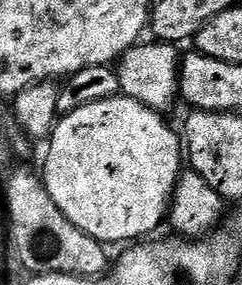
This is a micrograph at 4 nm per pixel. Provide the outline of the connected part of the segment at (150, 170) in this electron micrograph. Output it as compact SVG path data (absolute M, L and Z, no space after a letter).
M119 93L113 95L111 99L92 101L92 105L84 105L72 113L62 115L58 122L55 123L54 131L50 134L48 140L48 146L50 146L50 148L46 151L46 164L40 167L40 174L43 183L46 184L48 193L52 197L52 201L56 201L56 205L60 205L60 213L64 213L64 217L68 217L68 221L72 221L72 225L76 225L76 229L88 233L103 245L111 245L110 243L126 243L129 239L138 239L134 241L145 240L147 237L153 236L150 234L152 234L161 223L164 223L174 198L174 190L178 184L178 176L181 175L184 170L184 143L180 138L179 132L177 135L161 118L163 118L163 116L148 105L142 104L140 101L132 100L128 96Z

